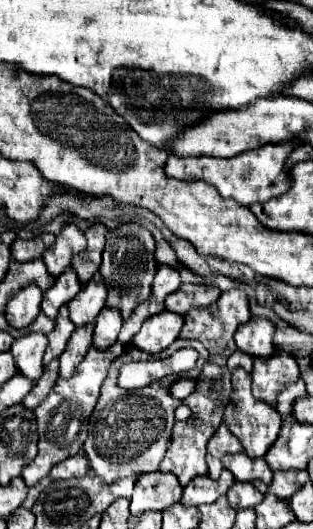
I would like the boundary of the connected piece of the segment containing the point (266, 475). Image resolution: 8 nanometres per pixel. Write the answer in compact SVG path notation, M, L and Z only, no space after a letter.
M227 454L221 458L223 466L233 472L235 480L239 482L251 482L251 480L263 480L265 484L271 482L273 472L267 466L265 458L249 458L247 454Z

